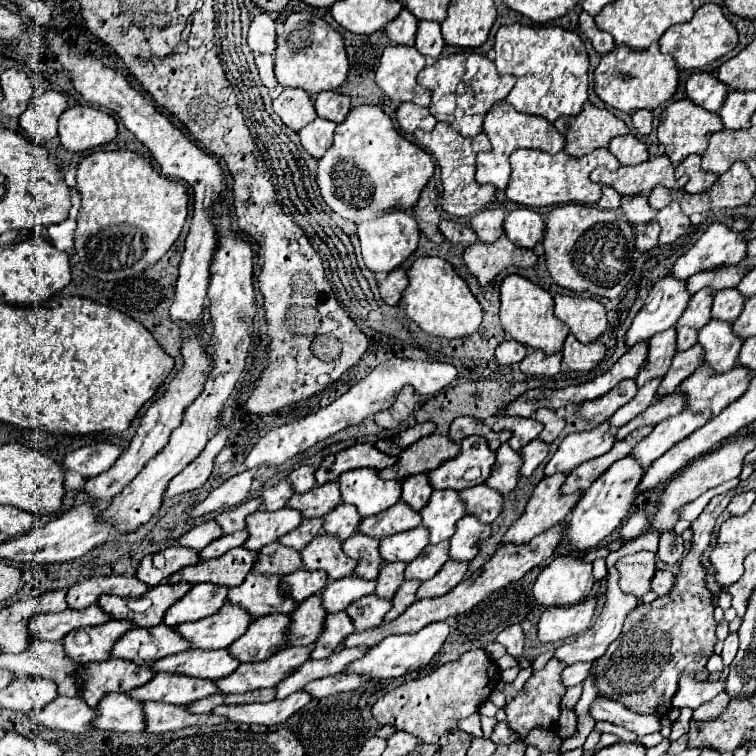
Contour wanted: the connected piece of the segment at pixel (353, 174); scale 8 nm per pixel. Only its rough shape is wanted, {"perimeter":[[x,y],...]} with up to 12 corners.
{"perimeter":[[322,91],[340,123],[318,161],[328,207],[356,225],[411,210],[434,173],[376,105]]}

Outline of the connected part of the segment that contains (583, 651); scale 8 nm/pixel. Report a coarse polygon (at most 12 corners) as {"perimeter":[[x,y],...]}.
{"perimeter":[[608,571],[606,605],[586,633],[554,649],[566,665],[594,661],[620,635],[636,597]]}

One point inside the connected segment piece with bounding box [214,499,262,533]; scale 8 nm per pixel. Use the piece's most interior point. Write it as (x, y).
(233, 520)

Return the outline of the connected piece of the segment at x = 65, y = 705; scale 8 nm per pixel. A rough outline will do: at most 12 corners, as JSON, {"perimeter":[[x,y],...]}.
{"perimeter":[[56,697],[32,717],[48,729],[78,735],[96,711],[80,697]]}

